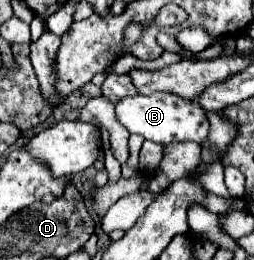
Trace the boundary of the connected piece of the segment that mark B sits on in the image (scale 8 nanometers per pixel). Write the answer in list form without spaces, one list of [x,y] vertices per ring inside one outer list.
[[[151,93],[151,95],[133,95],[127,99],[121,99],[115,105],[117,121],[129,131],[137,133],[147,141],[167,145],[173,141],[195,141],[201,143],[207,137],[209,123],[207,113],[195,103],[187,99],[179,99],[177,95],[167,93]]]

